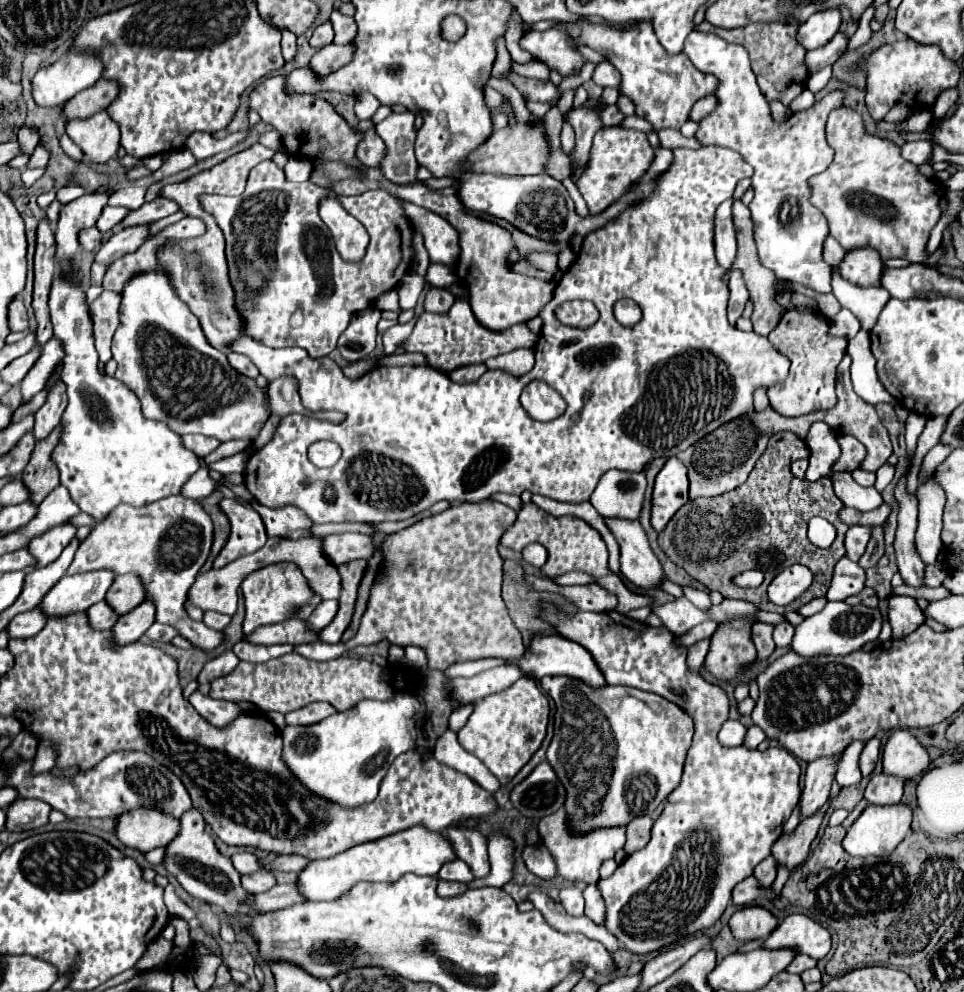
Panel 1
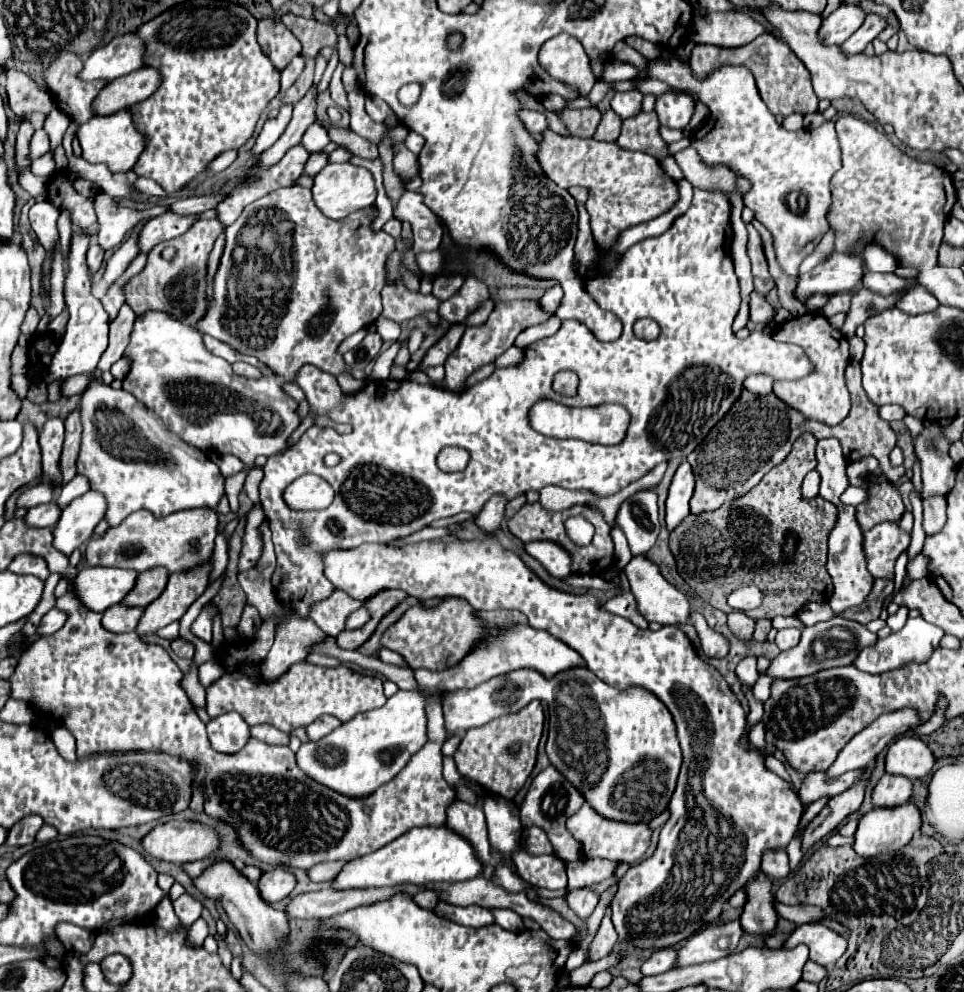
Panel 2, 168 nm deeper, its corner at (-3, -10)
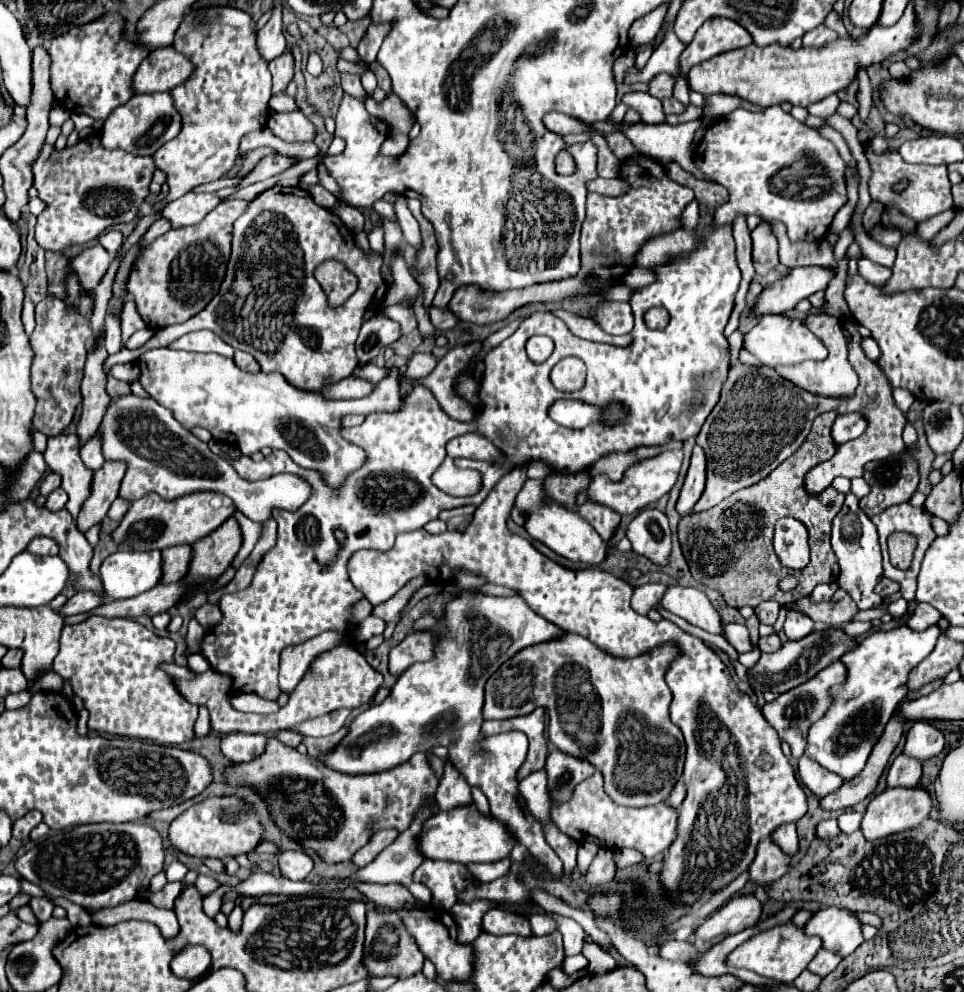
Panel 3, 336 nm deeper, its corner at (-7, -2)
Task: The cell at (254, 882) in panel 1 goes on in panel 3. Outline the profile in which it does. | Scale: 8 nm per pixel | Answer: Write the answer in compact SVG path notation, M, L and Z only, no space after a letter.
M285 851L279 855L279 869L291 881L303 881L313 871L313 859L303 851Z

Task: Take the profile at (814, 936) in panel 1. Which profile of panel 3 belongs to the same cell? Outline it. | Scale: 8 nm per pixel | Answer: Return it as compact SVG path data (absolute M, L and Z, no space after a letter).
M823 907L805 925L805 931L807 935L821 937L827 951L835 951L843 957L851 955L865 941L857 915L841 907Z

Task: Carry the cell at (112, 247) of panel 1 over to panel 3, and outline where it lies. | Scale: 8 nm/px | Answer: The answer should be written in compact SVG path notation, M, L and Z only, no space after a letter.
M187 193L163 209L163 217L171 221L173 227L199 223L209 211L213 211L221 199L215 193Z

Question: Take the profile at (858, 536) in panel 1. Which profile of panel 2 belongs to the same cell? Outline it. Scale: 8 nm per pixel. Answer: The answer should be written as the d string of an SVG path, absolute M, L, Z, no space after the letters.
M879 523L863 533L863 553L867 569L873 577L891 577L893 565L903 549L911 543L911 535L899 529L897 523Z

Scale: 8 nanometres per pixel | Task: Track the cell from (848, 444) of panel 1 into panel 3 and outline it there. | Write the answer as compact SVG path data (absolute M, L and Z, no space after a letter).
M905 449L883 461L867 463L863 479L871 485L871 493L859 501L859 507L867 517L873 517L891 505L911 499L919 485L919 463Z

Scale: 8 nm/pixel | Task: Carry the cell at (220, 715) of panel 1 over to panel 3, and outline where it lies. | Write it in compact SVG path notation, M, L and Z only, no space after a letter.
M231 733L221 741L221 751L231 763L249 763L265 751L267 737L251 733Z

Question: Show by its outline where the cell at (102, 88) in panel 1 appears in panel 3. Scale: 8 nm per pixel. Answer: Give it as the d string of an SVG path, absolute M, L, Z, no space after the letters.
M161 47L141 63L133 77L135 93L171 91L179 83L185 83L195 71L193 63L173 47Z

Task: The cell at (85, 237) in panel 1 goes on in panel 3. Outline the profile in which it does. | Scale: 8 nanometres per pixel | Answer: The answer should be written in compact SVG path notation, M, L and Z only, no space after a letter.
M93 245L83 249L71 263L71 271L75 273L75 277L79 279L79 287L81 291L85 291L87 295L93 293L93 289L101 283L101 279L105 277L109 265L111 265L113 257L101 247L101 245Z

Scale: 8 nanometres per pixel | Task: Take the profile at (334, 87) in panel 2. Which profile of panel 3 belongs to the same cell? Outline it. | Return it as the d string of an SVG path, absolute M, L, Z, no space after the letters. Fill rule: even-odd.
M396 94L386 97L377 104L372 97L366 99L367 112L384 121L391 134L409 133L409 138L414 139L420 133L419 123L413 121L413 113L405 107L405 103ZM413 123L414 126L413 126ZM412 127L412 129L411 129Z

